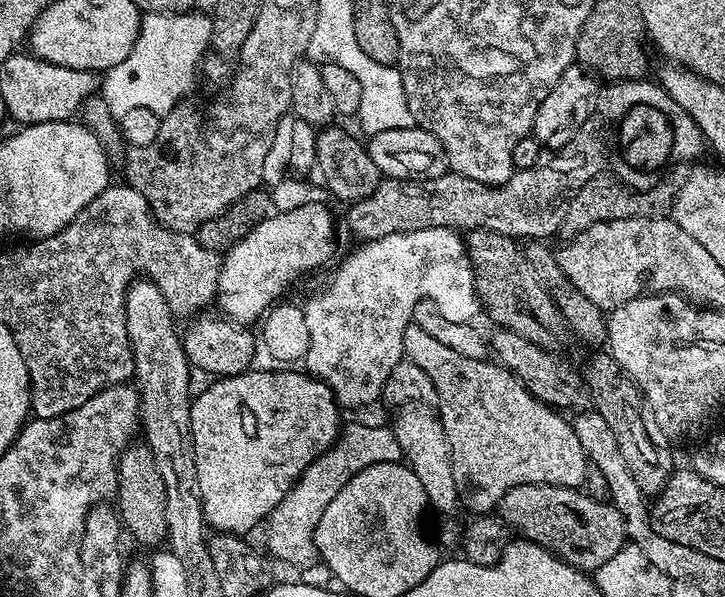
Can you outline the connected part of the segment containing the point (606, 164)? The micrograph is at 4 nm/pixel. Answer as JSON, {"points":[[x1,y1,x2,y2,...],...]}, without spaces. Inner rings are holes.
{"points":[[641,78,638,80,617,80,615,82,605,83,596,93,591,114,586,118,584,125,572,135,570,142,566,142,566,146,562,146,561,148,545,151,538,158,538,162,534,162,534,166,513,171,512,177,508,179,505,184,497,184,493,186,490,184,474,182,474,178,466,178,462,174,458,174,451,170,442,173,438,178,426,178,425,180,381,179,380,184,374,190,374,194,370,194,366,198,355,201,355,203,349,207,352,209,348,212,348,228,357,236,357,241,360,242,386,238,390,234,402,234,403,232,413,232,414,230,430,230,431,228,450,228,453,230,484,228,488,232,497,232,503,236,510,236,513,238,521,238,520,236,525,236,525,241,528,242,534,240,547,241,549,239,548,236,554,235,556,231,559,233,561,229,563,229,568,203,570,203,578,194,578,190,582,190,582,186,586,186,586,182,590,182,590,178,605,174,614,174,620,183,628,185,629,188,643,190,645,188,652,187,654,177,657,175,657,173,655,174,656,167,658,167,659,164,664,164,667,160,696,160,700,156,700,151,705,151,706,141,704,139,704,135,700,133,700,127,694,122,694,118,690,118,690,114,686,114,686,110,682,110,682,106,678,106,678,102,674,102,670,98,670,94,666,94,666,90,660,87,659,83,652,81,651,84,650,81,651,79]]}

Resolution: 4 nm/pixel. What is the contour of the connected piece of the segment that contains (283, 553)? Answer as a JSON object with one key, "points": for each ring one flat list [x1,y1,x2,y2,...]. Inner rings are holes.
{"points":[[348,424,343,425,342,431,336,437,336,443,319,453,312,465,295,481,292,489,278,502,272,512,267,513,268,548,280,560,288,564,303,566,317,563,316,543,312,540,314,530,318,526,318,518,326,506,337,496,338,490,354,478,366,466,374,466,378,462,397,462,402,453,396,436,391,427,379,428,376,424]]}

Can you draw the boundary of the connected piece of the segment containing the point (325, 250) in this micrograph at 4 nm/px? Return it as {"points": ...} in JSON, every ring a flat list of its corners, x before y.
{"points":[[323,203,307,204,289,212,276,212,269,214,242,242,234,245,229,252,223,253,220,261,220,273,216,283,215,307,220,307,228,320,240,326,252,326,267,313,273,304,281,299,280,296,295,280,303,278,307,272,320,268,336,252,336,224,332,221,332,212,324,208]]}

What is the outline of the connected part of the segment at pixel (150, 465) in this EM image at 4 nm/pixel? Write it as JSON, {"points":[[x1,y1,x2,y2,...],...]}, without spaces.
{"points":[[129,443,116,461,118,470,118,482,116,483,117,496,114,504,118,509,118,515,123,531,128,532,140,544,155,549,163,545,168,539,166,530,166,484,162,482,162,474,158,474,158,466,154,466,152,451,147,443]]}

